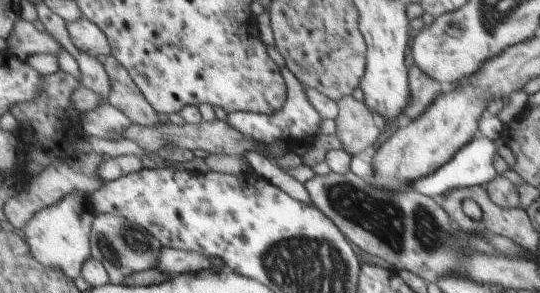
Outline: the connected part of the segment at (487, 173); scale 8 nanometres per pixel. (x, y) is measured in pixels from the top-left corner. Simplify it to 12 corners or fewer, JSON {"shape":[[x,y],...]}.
{"shape":[[479,133],[436,173],[407,189],[439,200],[498,175],[494,142]]}

